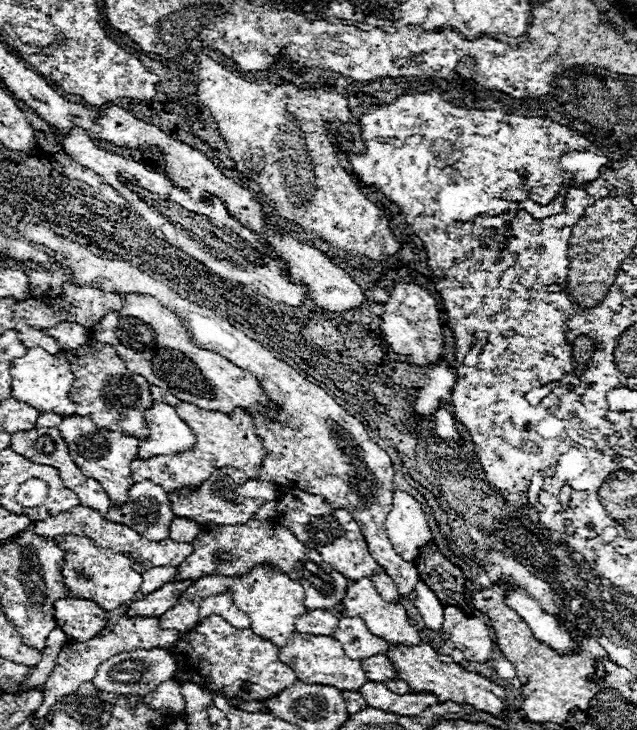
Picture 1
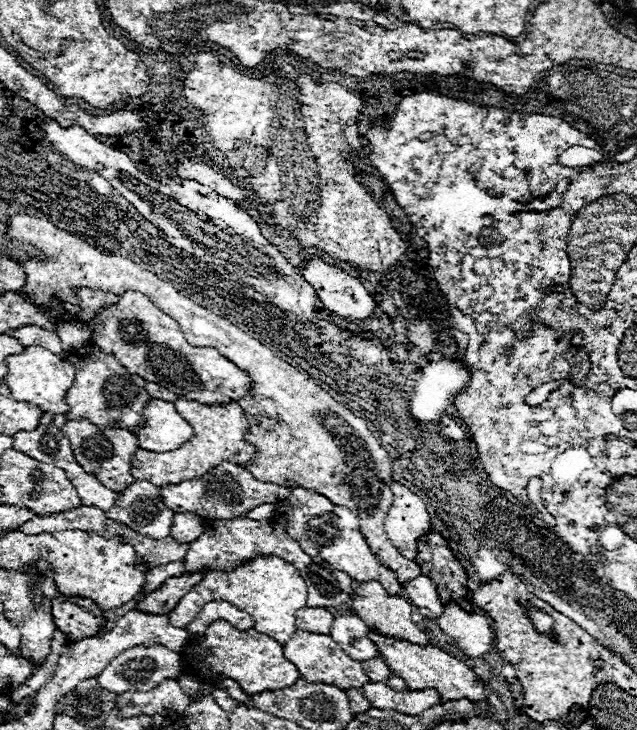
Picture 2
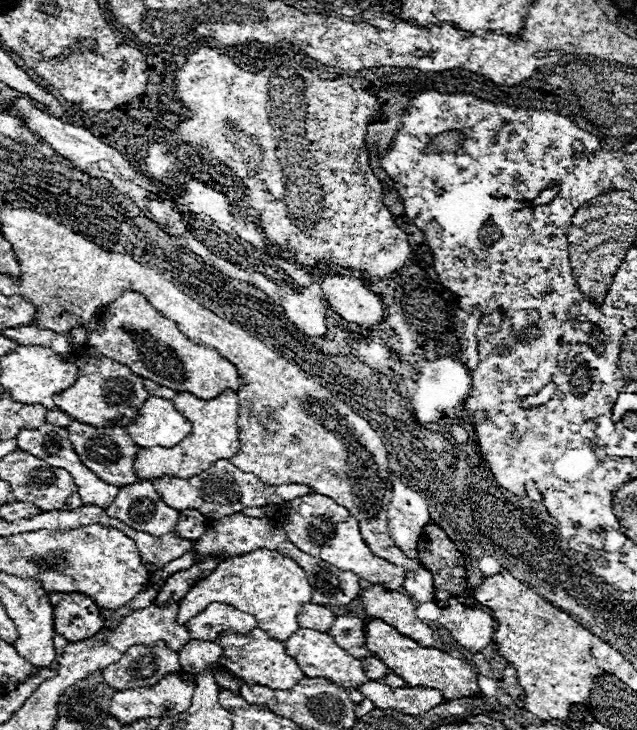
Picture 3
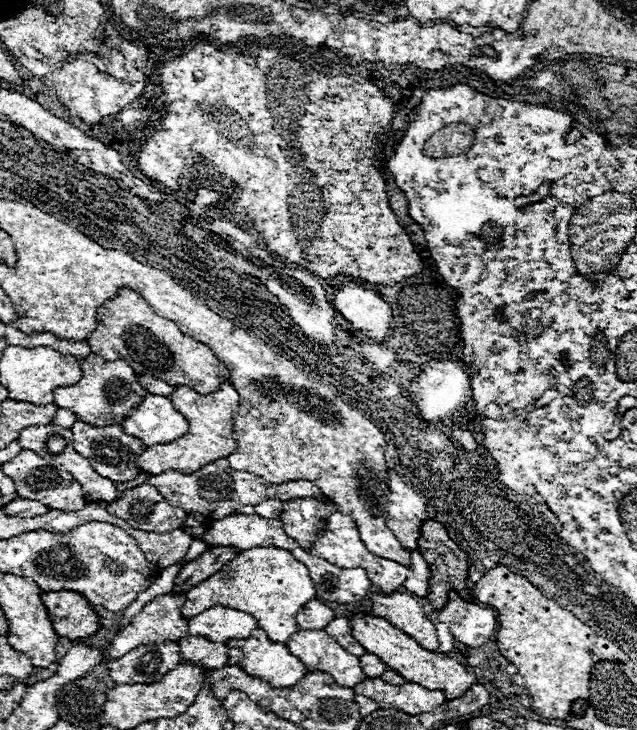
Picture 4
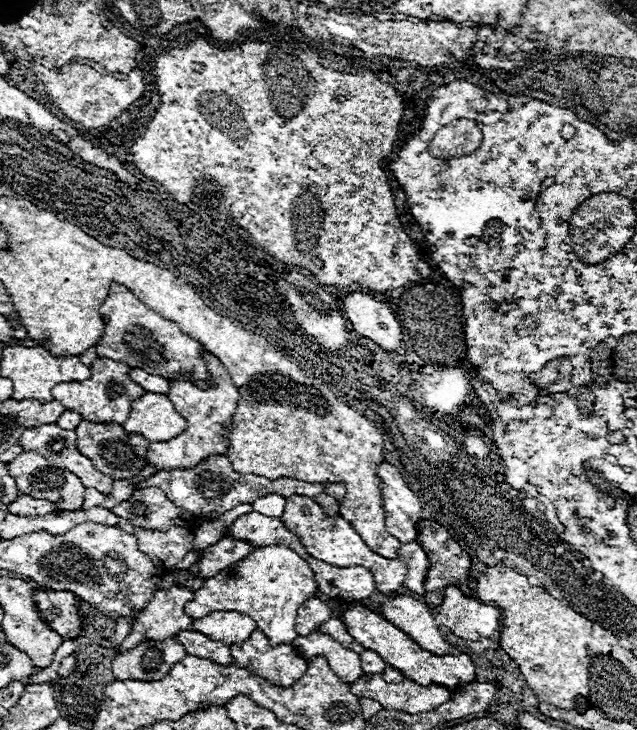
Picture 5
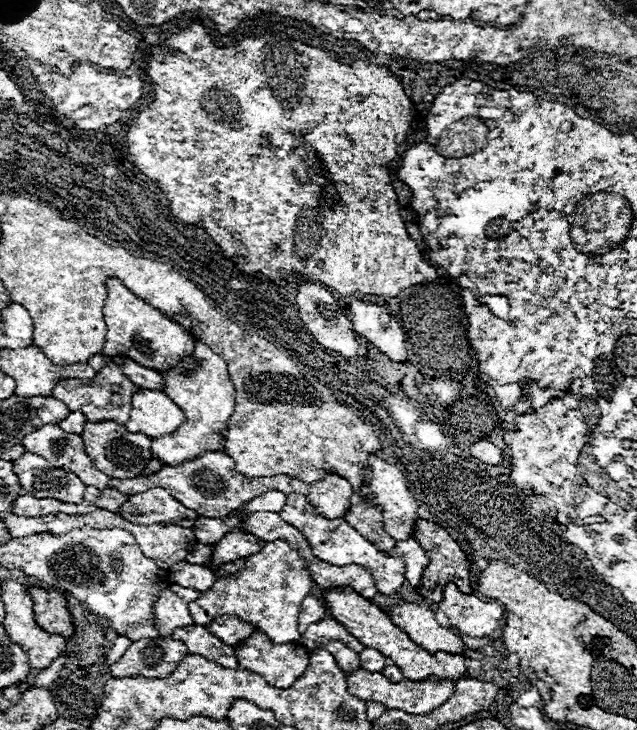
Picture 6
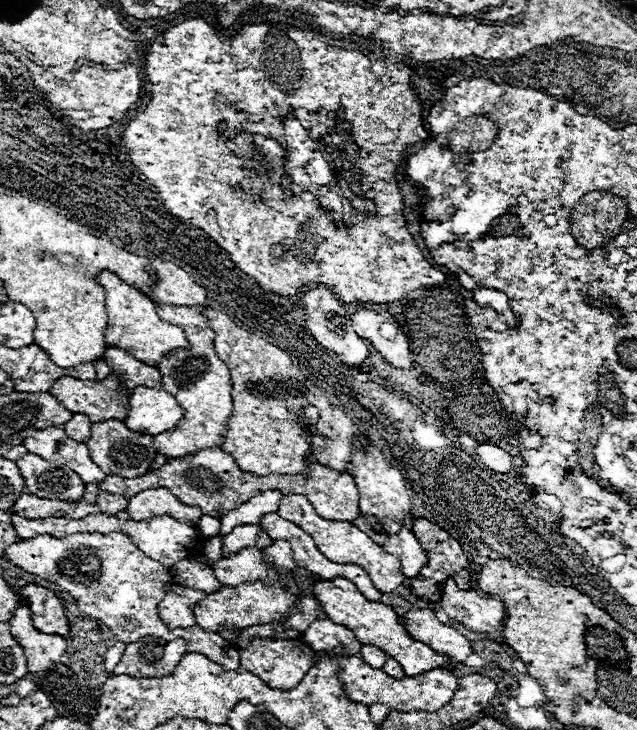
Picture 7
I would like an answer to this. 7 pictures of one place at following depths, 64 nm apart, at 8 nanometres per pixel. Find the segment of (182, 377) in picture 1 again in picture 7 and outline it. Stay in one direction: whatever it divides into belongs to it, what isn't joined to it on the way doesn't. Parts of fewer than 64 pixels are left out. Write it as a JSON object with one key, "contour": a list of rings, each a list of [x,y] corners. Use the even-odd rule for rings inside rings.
{"contour":[[[102,270],[98,274],[98,284],[104,288],[106,294],[106,314],[108,314],[108,324],[106,324],[106,344],[124,348],[128,354],[134,358],[140,358],[142,362],[148,362],[150,366],[158,366],[160,362],[172,348],[186,348],[188,340],[184,338],[184,332],[178,326],[172,326],[156,314],[154,302],[144,296],[134,284],[126,284],[120,276],[116,276],[110,270]]]}

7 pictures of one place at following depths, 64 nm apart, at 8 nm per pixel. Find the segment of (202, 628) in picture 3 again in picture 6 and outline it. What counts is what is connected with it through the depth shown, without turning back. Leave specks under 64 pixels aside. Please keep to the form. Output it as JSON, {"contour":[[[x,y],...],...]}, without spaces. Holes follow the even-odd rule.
{"contour":[[[222,616],[222,618],[216,618],[216,622],[212,622],[212,626],[208,630],[212,634],[216,634],[216,638],[224,640],[226,644],[236,646],[236,644],[244,642],[254,632],[254,626],[242,622],[240,618]]]}

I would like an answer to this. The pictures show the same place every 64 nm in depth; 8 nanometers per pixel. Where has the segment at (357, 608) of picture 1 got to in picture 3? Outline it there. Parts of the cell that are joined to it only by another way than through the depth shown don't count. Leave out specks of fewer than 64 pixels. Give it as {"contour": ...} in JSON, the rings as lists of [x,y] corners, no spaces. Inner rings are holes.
{"contour":[[[374,584],[360,594],[368,618],[380,618],[386,624],[394,626],[400,634],[408,634],[420,646],[434,646],[434,630],[418,620],[416,602],[400,592],[388,592],[382,586]]]}

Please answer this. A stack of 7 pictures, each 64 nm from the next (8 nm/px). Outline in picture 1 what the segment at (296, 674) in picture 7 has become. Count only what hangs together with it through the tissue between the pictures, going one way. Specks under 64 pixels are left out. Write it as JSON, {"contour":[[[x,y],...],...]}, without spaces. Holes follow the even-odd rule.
{"contour":[[[208,616],[194,630],[186,632],[176,648],[170,650],[178,660],[178,670],[174,680],[178,682],[194,682],[208,692],[220,692],[234,704],[234,696],[238,694],[244,700],[260,700],[270,698],[284,688],[290,688],[298,678],[296,672],[280,662],[280,648],[270,640],[260,638],[250,628],[238,630],[228,624],[220,616]]]}

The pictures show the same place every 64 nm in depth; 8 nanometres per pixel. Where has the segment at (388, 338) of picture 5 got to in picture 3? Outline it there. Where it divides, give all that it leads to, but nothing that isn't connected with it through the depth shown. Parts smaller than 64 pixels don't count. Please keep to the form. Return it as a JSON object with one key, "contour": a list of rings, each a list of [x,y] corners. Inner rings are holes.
{"contour":[[[312,274],[320,284],[328,306],[344,320],[360,326],[376,326],[384,318],[382,300],[370,292],[358,278]]]}

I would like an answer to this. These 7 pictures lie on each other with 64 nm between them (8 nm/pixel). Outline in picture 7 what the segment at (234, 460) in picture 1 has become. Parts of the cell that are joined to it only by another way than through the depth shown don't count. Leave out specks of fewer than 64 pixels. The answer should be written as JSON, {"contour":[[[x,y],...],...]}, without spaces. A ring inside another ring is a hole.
{"contour":[[[156,304],[156,312],[166,322],[180,326],[188,338],[188,350],[172,350],[158,364],[162,374],[162,386],[168,390],[180,406],[184,406],[184,418],[172,430],[158,434],[154,446],[160,454],[168,458],[180,458],[184,454],[194,454],[202,448],[220,446],[226,436],[226,420],[232,416],[232,384],[228,366],[216,356],[214,350],[214,332],[208,324],[200,306],[172,306],[172,304]]]}

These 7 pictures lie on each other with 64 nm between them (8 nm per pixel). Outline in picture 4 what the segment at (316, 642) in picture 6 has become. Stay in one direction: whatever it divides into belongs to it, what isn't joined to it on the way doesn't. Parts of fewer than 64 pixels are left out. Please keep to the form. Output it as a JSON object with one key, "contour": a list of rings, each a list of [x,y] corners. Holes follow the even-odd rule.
{"contour":[[[334,618],[334,622],[330,622],[324,630],[328,634],[332,634],[332,638],[336,638],[336,642],[340,642],[340,646],[344,646],[344,650],[350,650],[356,656],[366,654],[366,650],[354,640],[348,618]]]}

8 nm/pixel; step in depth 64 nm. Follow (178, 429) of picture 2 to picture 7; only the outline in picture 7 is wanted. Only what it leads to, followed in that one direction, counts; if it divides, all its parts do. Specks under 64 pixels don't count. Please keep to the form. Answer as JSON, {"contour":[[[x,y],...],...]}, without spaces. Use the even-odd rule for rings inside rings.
{"contour":[[[162,386],[134,388],[128,398],[128,408],[124,424],[132,430],[146,430],[152,436],[174,428],[184,416],[182,406]]]}

